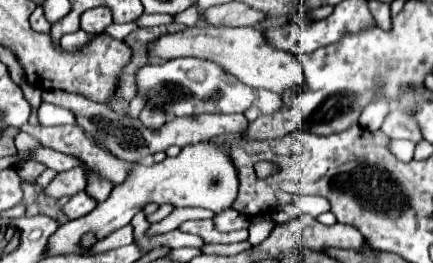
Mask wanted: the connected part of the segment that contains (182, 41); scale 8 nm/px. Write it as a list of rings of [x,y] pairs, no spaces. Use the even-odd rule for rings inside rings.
[[[196,26],[176,34],[166,34],[150,44],[150,56],[160,60],[172,60],[180,56],[196,56],[218,62],[226,72],[240,78],[240,82],[252,88],[264,88],[276,94],[284,94],[296,86],[304,86],[304,72],[294,54],[276,50],[264,42],[264,32],[254,26],[228,28],[228,26]]]

